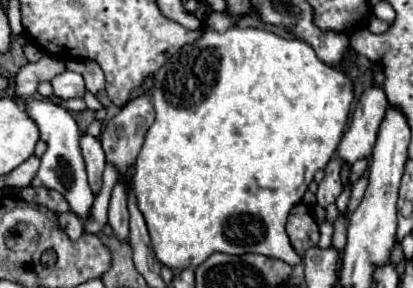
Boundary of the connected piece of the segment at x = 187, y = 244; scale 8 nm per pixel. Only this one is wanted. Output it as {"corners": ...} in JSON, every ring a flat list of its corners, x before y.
{"corners":[[233,26,223,34,207,30,193,44,181,46,181,50,177,54,173,54,173,58,169,58,155,74,155,88,153,88,155,122,151,124,151,128,145,134,145,142,143,142,143,148,137,156,135,176,133,176,133,190,135,190,137,202,139,202,139,210,145,216,145,222,147,222,147,228,151,234,153,252,155,252,157,260,161,264,169,266,171,270,197,268,213,252,235,254,235,256,255,252,255,254,279,258,291,266,301,262,301,258,293,250,289,236,285,232,287,214,303,198,315,172,325,168,329,164,333,152,337,150,339,140,345,130,345,124,347,124,351,100,353,100,351,80,343,72,339,72,337,68,331,68,325,62,321,62,315,56,313,48,299,38,283,38,283,36,269,32,269,30]]}

